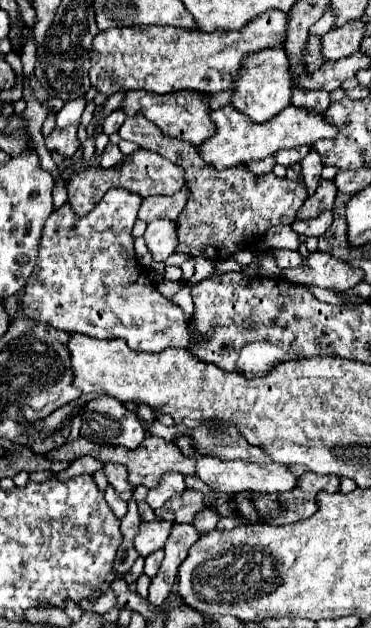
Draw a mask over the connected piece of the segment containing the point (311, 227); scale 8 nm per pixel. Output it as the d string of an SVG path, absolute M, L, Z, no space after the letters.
M325 210L323 214L315 216L315 218L309 218L307 222L303 222L303 218L295 218L295 222L291 224L291 228L297 232L297 234L305 234L305 236L321 236L333 222L333 212L331 210Z

